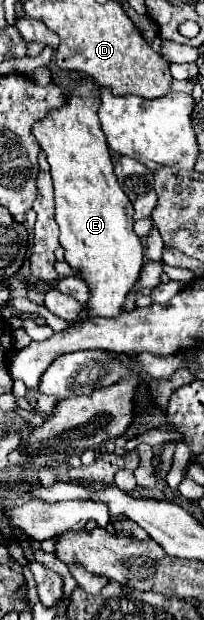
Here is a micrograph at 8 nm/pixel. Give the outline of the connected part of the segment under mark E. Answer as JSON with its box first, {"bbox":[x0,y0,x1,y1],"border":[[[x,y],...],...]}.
{"bbox":[32,82,144,318],"border":[[[80,82],[80,86],[68,92],[62,108],[48,112],[48,116],[34,122],[32,134],[38,140],[40,148],[44,150],[46,160],[52,168],[56,222],[60,226],[60,244],[66,252],[66,262],[82,274],[82,280],[90,288],[90,302],[86,306],[90,310],[90,316],[110,318],[122,312],[122,304],[140,276],[140,270],[144,264],[144,246],[132,228],[134,208],[128,196],[124,194],[124,190],[120,188],[112,170],[110,150],[106,146],[106,138],[104,138],[96,113],[99,97],[100,93],[94,82]]]}

